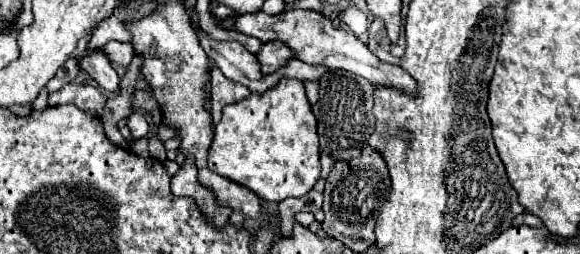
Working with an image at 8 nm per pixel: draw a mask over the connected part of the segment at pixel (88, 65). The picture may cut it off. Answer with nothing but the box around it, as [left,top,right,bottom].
[79,49,119,91]

